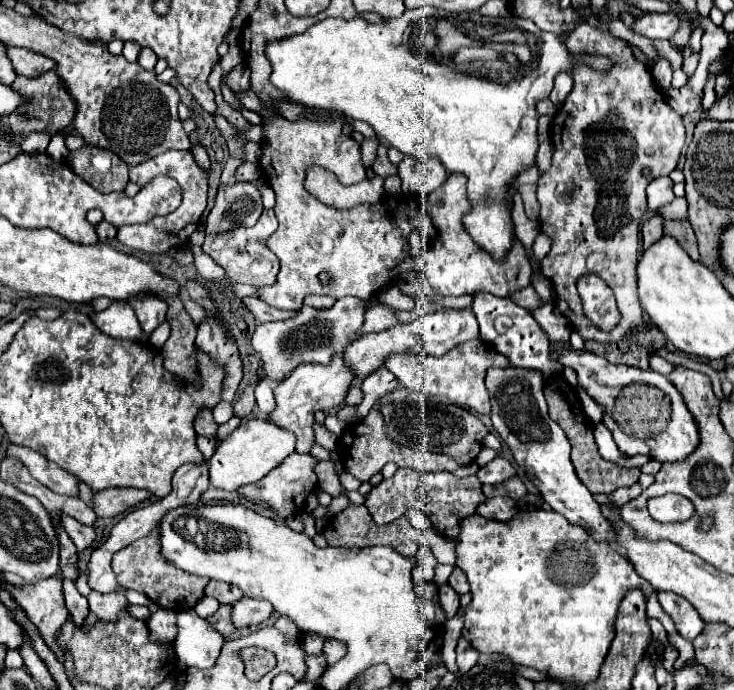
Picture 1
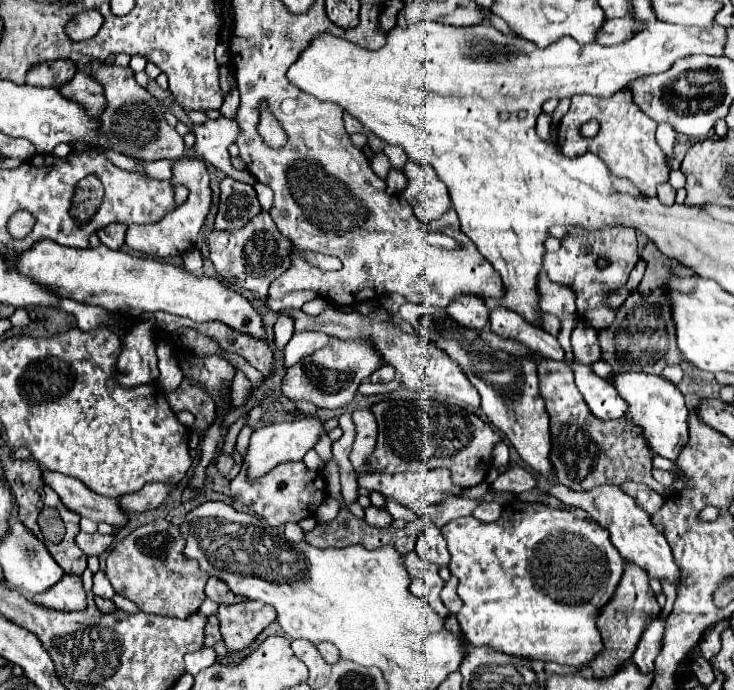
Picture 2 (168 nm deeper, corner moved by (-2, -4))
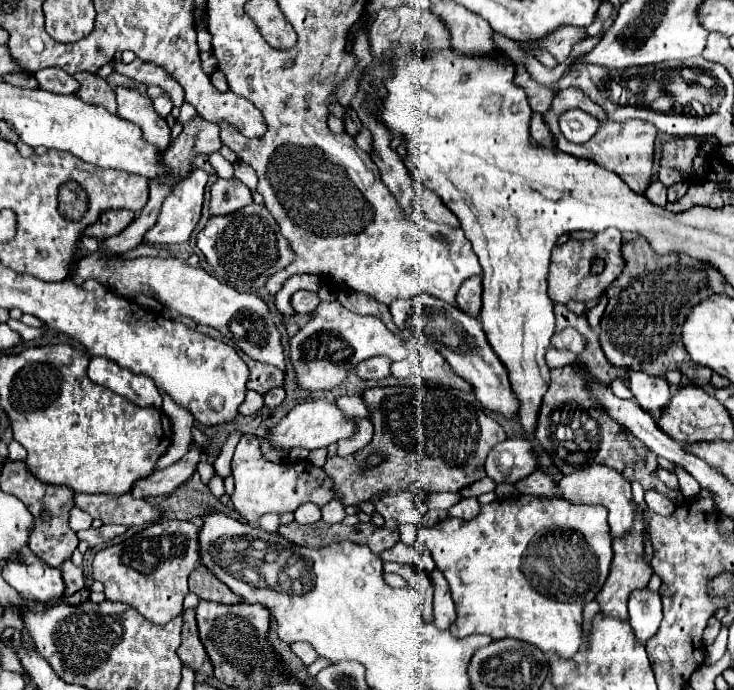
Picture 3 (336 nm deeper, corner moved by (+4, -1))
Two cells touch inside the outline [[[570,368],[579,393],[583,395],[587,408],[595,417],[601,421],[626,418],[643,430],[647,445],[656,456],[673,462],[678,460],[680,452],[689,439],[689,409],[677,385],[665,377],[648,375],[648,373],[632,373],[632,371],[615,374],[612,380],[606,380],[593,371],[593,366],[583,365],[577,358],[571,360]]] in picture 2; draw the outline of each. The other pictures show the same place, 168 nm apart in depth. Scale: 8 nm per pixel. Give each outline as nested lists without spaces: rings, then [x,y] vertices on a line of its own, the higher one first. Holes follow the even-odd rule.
[[[577,358],[571,360],[571,371],[579,393],[583,395],[587,408],[601,421],[626,418],[627,404],[614,388],[612,380],[600,377],[593,366],[579,363]]]
[[[632,371],[615,374],[612,382],[619,396],[626,400],[626,419],[639,425],[643,430],[649,449],[652,449],[656,456],[676,462],[689,439],[689,409],[684,403],[685,397],[678,386],[665,377],[648,375],[648,373],[632,373]]]

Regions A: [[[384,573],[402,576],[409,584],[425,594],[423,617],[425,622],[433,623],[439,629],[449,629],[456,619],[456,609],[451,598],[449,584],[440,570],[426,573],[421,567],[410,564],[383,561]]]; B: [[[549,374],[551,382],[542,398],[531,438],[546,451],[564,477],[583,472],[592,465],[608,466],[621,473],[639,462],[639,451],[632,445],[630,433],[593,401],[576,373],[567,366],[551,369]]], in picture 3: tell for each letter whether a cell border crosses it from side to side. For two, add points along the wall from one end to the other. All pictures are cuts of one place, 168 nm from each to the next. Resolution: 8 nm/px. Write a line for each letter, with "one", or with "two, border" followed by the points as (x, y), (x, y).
A: two, border (429, 573), (433, 588), (433, 622)
B: one

